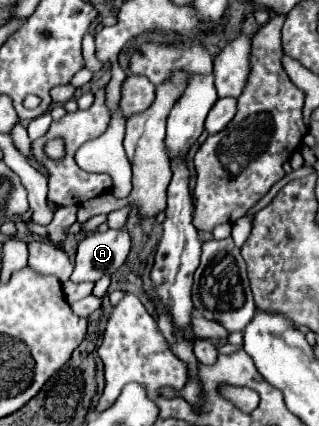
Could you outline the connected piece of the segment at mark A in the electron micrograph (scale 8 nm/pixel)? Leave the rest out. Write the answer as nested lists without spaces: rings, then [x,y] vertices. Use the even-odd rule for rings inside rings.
[[[126,230],[92,232],[78,244],[78,254],[70,280],[96,282],[106,274],[114,274],[128,258],[128,252],[130,252],[130,236]]]

